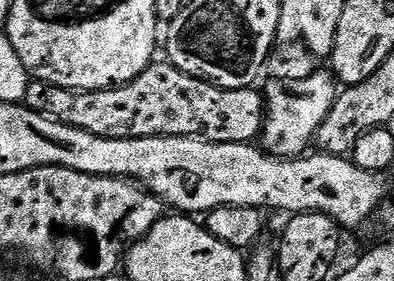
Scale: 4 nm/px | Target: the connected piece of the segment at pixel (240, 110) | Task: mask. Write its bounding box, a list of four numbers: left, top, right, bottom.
[24,63,265,145]

